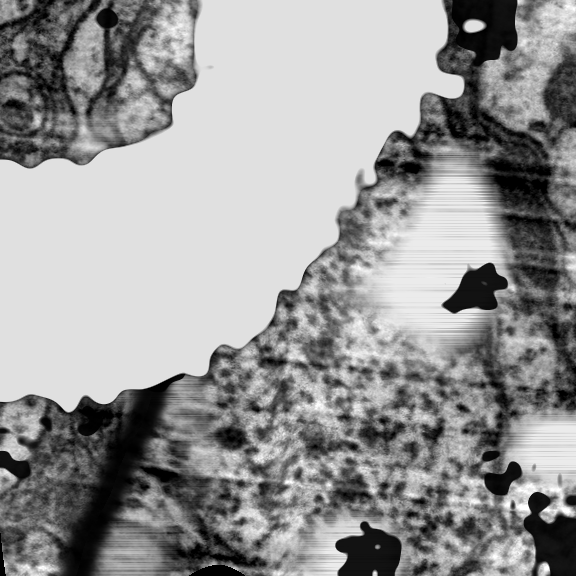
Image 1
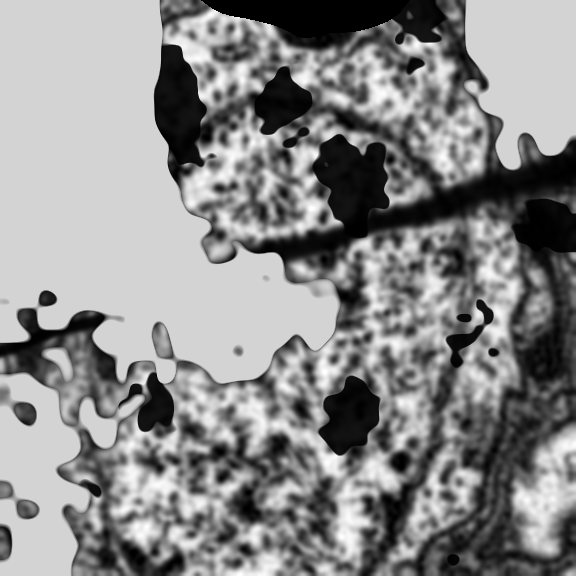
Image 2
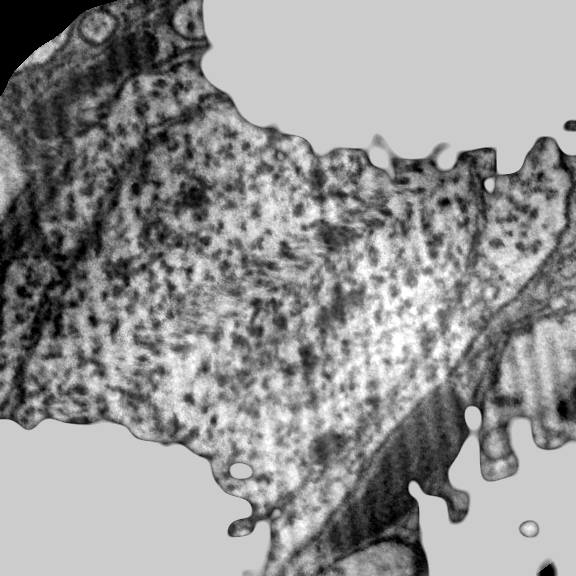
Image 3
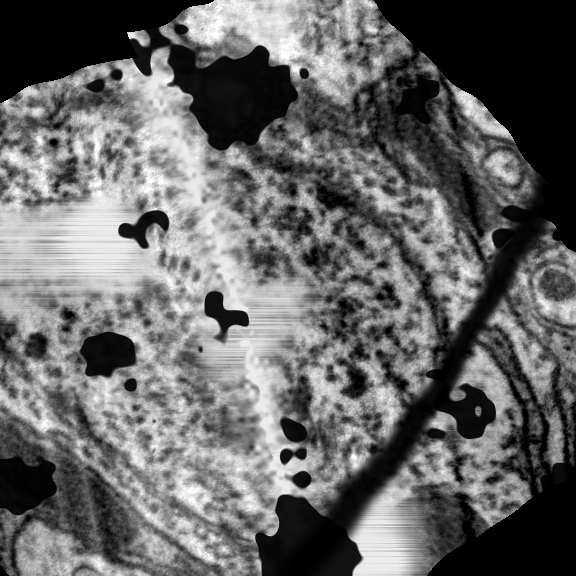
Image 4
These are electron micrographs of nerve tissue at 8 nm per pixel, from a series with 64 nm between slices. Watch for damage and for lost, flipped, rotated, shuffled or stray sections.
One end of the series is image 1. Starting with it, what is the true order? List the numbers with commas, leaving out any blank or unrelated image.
1, 2, 3, 4

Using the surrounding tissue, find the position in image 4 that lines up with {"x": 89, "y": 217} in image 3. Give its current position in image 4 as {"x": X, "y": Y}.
{"x": 293, "y": 149}

